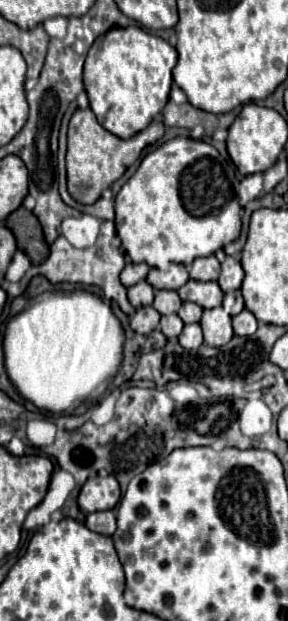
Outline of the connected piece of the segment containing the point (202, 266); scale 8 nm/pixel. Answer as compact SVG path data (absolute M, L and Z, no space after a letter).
M215 255L195 259L189 269L189 277L195 281L215 281L219 273L221 273L221 265L215 259Z

